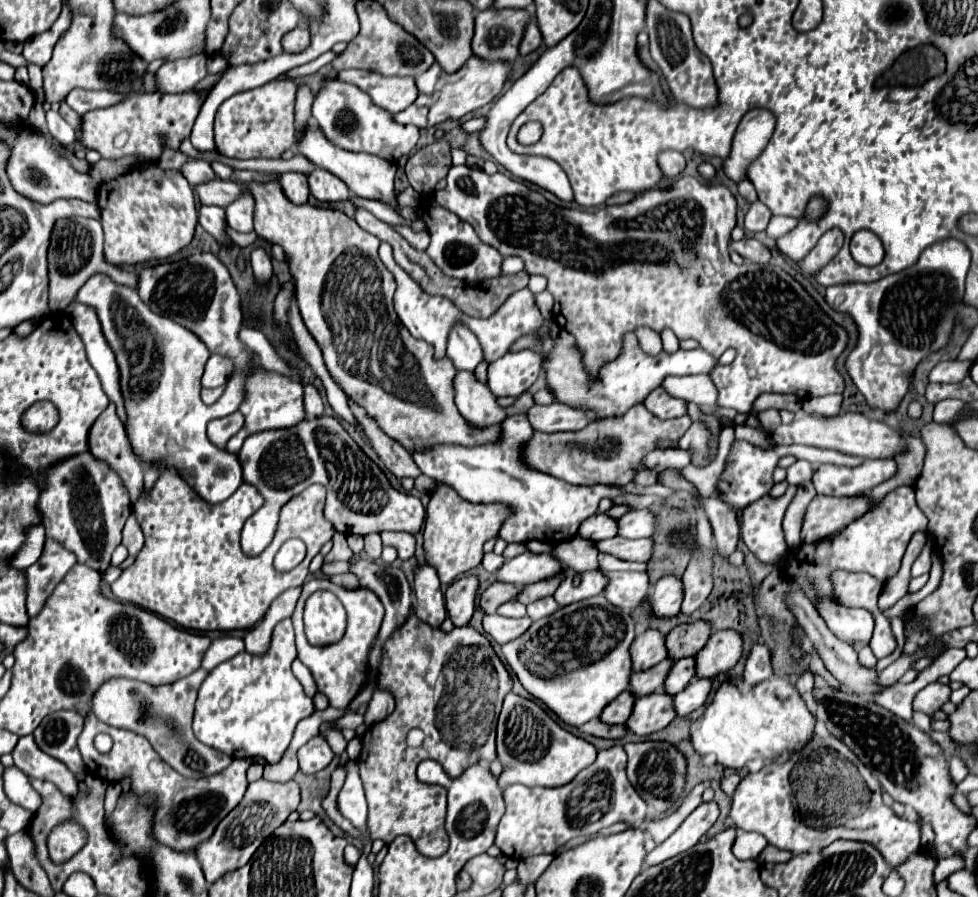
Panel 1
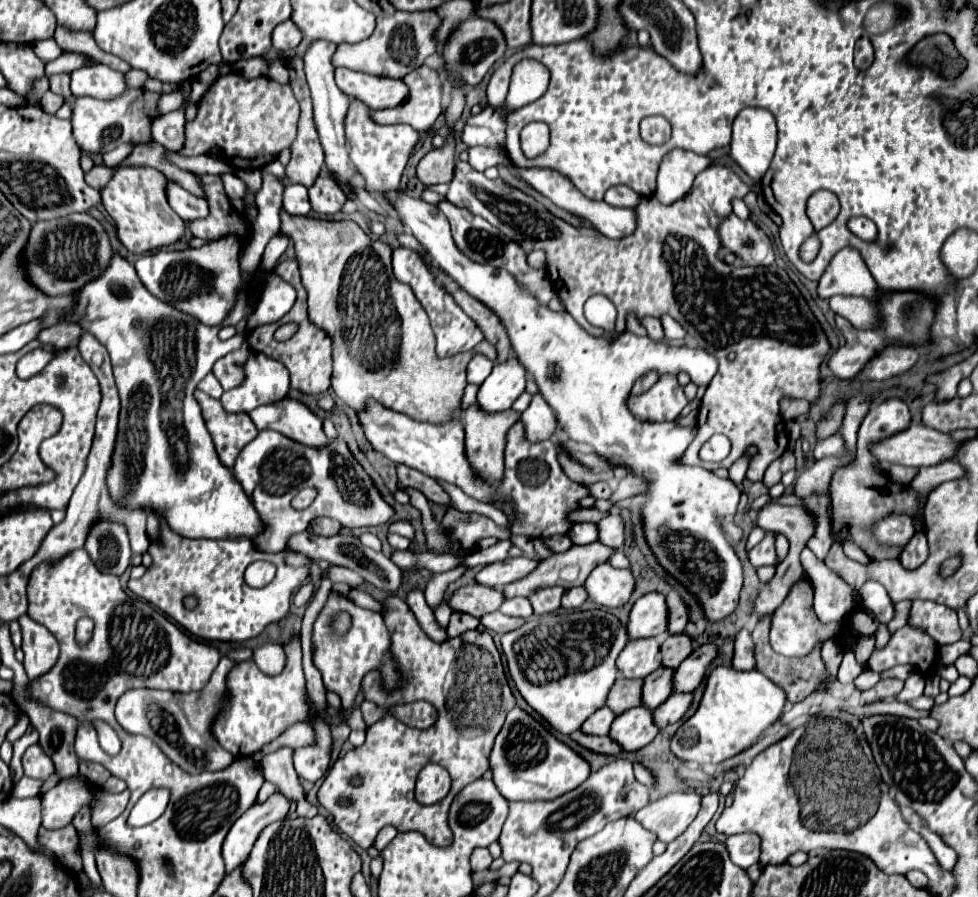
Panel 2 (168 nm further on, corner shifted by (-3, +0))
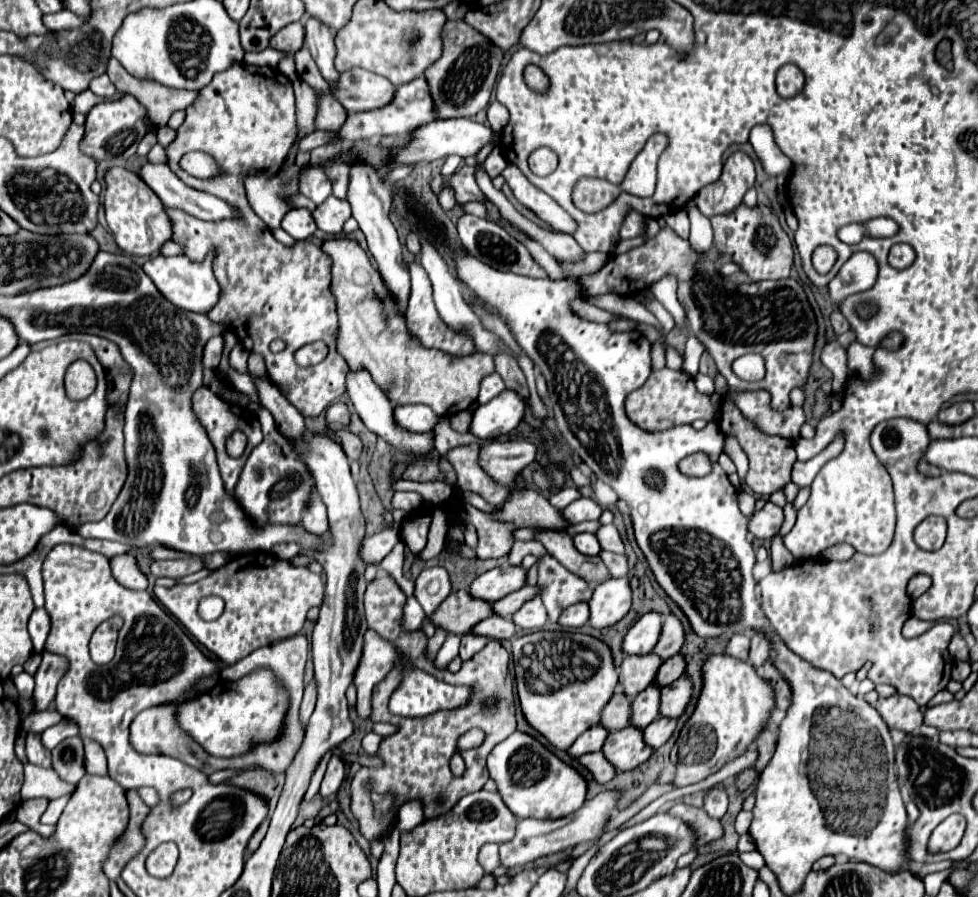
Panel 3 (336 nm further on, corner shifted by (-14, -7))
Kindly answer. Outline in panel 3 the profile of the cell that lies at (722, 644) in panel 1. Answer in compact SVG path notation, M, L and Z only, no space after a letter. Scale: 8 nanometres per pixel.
M683 675L675 683L661 689L661 705L659 717L679 717L691 699L691 681Z

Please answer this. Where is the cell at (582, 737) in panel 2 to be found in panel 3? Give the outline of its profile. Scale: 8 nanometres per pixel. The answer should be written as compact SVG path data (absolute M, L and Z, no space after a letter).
M597 751L597 753L587 753L587 755L579 757L577 761L579 761L579 765L583 765L583 767L587 767L587 769L591 771L591 775L593 775L593 779L595 779L597 783L607 783L607 781L611 781L611 779L615 777L615 773L617 773L615 767L603 757L601 751Z

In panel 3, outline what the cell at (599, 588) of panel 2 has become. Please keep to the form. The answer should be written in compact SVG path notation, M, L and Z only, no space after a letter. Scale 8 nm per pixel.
M625 577L607 579L599 583L589 601L589 625L593 629L605 629L615 625L627 615L631 607L631 589Z

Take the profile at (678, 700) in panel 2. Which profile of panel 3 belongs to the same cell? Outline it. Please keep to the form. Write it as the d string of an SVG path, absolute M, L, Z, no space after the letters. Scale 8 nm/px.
M659 717L659 719L655 719L655 723L649 723L649 725L643 729L643 741L645 741L649 747L659 749L663 743L667 743L667 739L671 737L675 725L677 725L677 719Z

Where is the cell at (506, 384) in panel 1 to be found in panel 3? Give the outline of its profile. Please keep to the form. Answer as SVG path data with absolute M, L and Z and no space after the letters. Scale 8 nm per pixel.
M505 389L499 397L491 399L485 405L479 405L473 411L469 433L479 439L497 439L501 435L507 435L521 423L523 407L523 399Z

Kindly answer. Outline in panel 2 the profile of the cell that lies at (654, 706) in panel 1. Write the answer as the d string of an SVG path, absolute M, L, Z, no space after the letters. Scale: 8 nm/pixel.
M636 706L612 722L610 738L614 738L624 750L634 752L650 744L660 728L656 728L656 722L652 720L652 710L644 706Z

